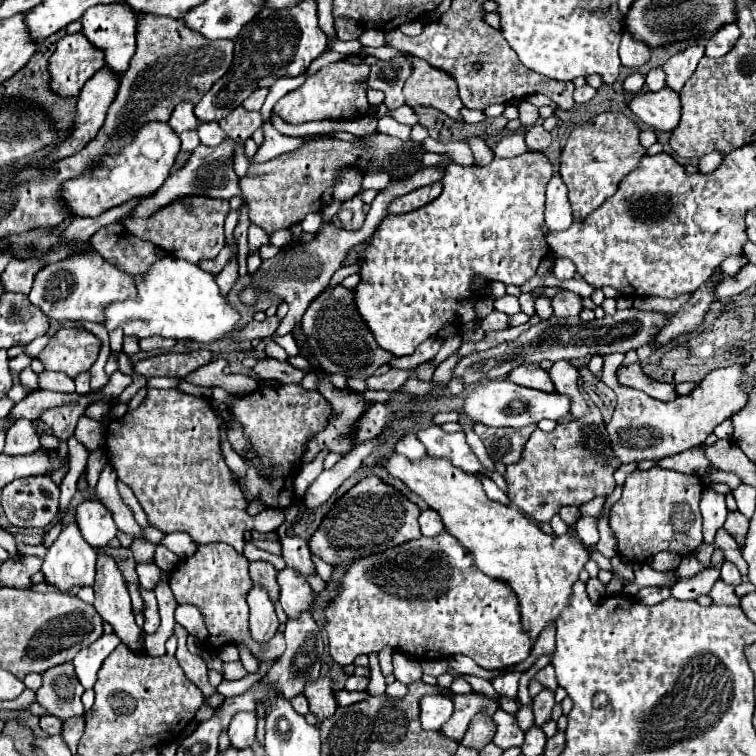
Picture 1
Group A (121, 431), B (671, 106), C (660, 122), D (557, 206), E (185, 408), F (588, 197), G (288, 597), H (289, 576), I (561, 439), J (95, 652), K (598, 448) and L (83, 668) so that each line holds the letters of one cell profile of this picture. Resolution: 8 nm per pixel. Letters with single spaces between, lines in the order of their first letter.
A E
B C
D
F
G H
I K
J L

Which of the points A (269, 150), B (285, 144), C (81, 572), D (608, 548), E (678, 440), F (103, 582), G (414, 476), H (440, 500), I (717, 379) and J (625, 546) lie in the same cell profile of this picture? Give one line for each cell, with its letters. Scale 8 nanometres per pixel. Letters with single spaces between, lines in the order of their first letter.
A B
C
D
E I
F
G H
J

